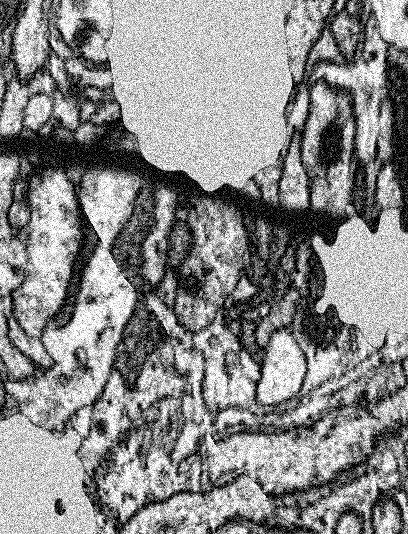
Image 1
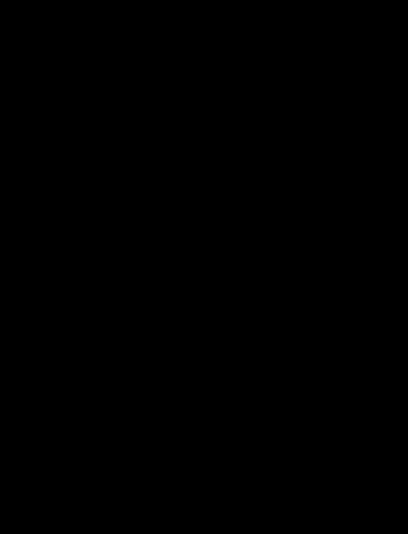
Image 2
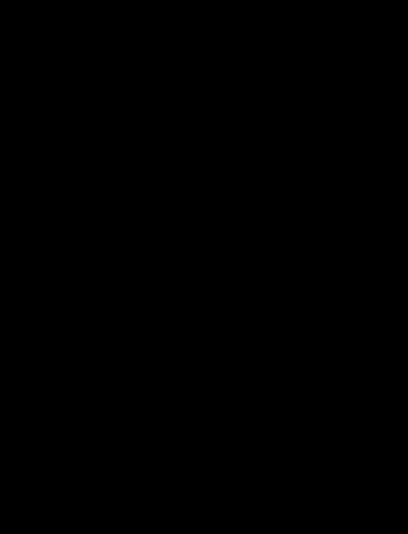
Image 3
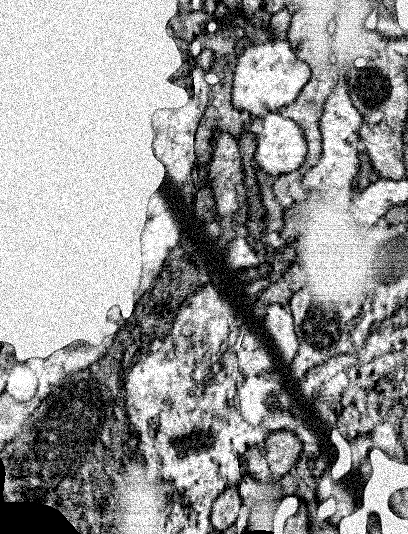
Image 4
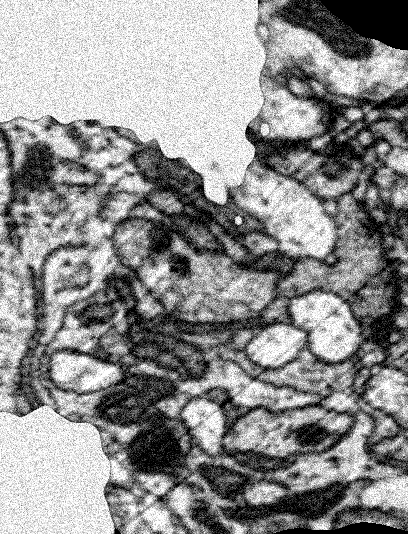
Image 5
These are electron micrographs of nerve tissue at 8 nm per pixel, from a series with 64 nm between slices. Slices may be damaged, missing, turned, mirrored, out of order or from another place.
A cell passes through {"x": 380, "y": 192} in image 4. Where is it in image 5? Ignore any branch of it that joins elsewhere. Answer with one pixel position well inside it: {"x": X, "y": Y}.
{"x": 205, "y": 422}

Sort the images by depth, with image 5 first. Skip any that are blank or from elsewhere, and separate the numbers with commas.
5, 1, 4

